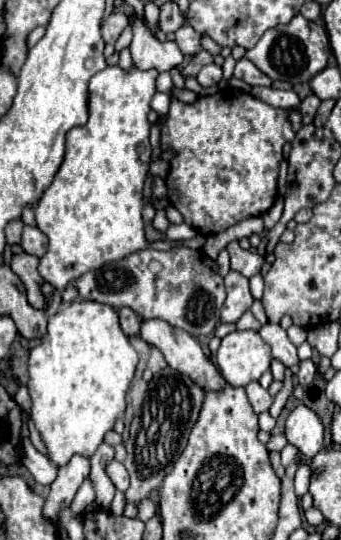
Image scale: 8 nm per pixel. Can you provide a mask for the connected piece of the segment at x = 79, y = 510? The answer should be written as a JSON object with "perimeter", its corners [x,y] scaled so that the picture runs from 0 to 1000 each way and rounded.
{"perimeter":[[[249,887],[243,898],[232,902],[232,909],[226,909],[214,931],[208,931],[208,946],[226,950],[226,954],[243,954],[249,939],[267,935],[273,928],[279,928],[279,906],[273,906],[273,894],[267,894],[261,887]]]}

